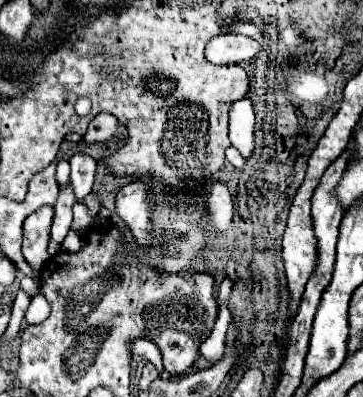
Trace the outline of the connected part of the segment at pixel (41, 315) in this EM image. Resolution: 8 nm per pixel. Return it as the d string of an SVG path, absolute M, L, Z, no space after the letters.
M37 295L37 297L31 299L31 305L29 305L27 315L25 315L25 321L29 325L39 325L49 317L49 311L51 311L49 301L43 295Z

